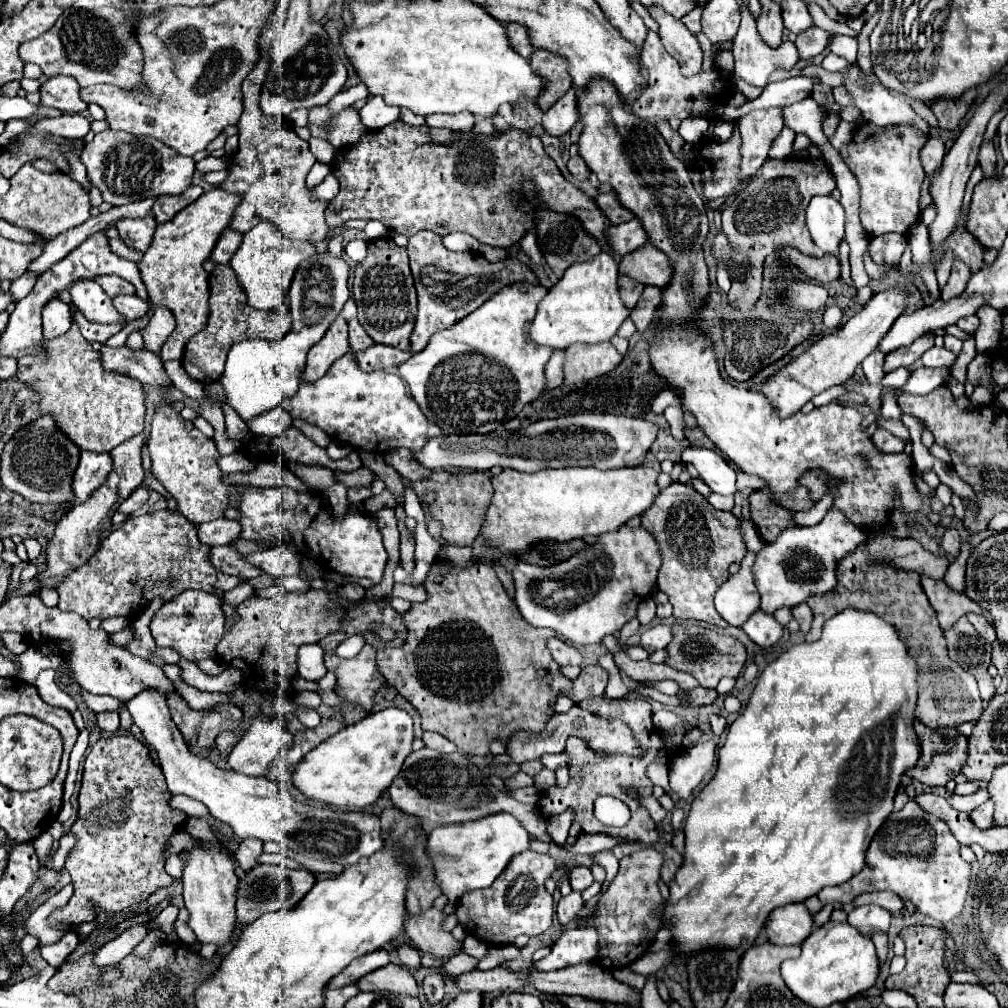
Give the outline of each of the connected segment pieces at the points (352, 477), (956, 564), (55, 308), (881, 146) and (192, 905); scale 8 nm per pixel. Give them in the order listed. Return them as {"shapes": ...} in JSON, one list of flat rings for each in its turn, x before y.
{"shapes":[[[359,468,355,472,337,472,337,480,345,486,369,486,373,480,373,472,367,468]],[[969,540,962,546,959,558,953,560,945,572,945,582,951,590,959,592,959,594,965,594,965,562,967,562,971,554]],[[51,300,47,308,43,308,43,336,45,340,53,340,61,334,65,334,71,326,71,314,69,304,63,304,61,300]],[[866,123,859,127,853,135,851,144,847,144,841,150,843,160,847,162,847,166,851,168,851,172,857,176,859,188,861,188,861,208,865,212,861,214,871,214,871,216,861,216,861,224,865,228,867,234,871,236,881,236,885,232,899,232,899,234,907,234,907,230,917,222,919,218,919,196,921,196,921,184,925,178,925,172,921,168,919,162,919,150,923,148,923,144,927,142,927,136,909,128,901,128,901,126,887,126,881,128,873,123]],[[201,846,185,850,183,856,187,860,183,870,183,898,185,908,189,910,189,926,201,944,215,944,217,948,221,948,227,942,231,942,237,924,235,918,237,874,233,870,233,862,225,852,217,848,203,850]]]}

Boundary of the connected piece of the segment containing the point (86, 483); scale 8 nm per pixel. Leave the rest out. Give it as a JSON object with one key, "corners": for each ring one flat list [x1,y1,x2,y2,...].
{"corners":[[81,452,81,462,75,472,75,504,81,504,91,496,99,484,107,478,111,472,111,456,107,452]]}

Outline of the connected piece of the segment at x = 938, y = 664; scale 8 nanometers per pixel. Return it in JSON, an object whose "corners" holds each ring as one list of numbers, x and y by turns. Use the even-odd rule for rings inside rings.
{"corners":[[865,544,859,546,857,552,851,552,851,556,845,556,845,560,839,562,839,584,835,592,827,592,827,596,811,596,807,602,809,608,813,610,813,624,811,630,807,632,807,642,813,642,821,636,823,622,829,620,831,616,839,614,845,608,861,608,861,610,871,610,883,620,891,622,897,630,899,636,907,642,911,656,915,658,919,666,919,700,917,700,917,718,923,720,927,726,959,726,969,720,979,720,983,714,983,704,979,698,977,690,977,680,963,670,959,664,949,660,947,654,947,642,943,638,943,630,939,628,935,610,931,608,923,586,921,578,915,572,903,572,887,564,875,564,869,560],[859,568,871,568,863,570],[857,580,865,582,857,582],[857,584,865,584,865,592,857,592]]}

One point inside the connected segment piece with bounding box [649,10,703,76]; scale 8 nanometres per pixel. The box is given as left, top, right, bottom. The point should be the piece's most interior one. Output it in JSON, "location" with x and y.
{"location":[678,41]}

